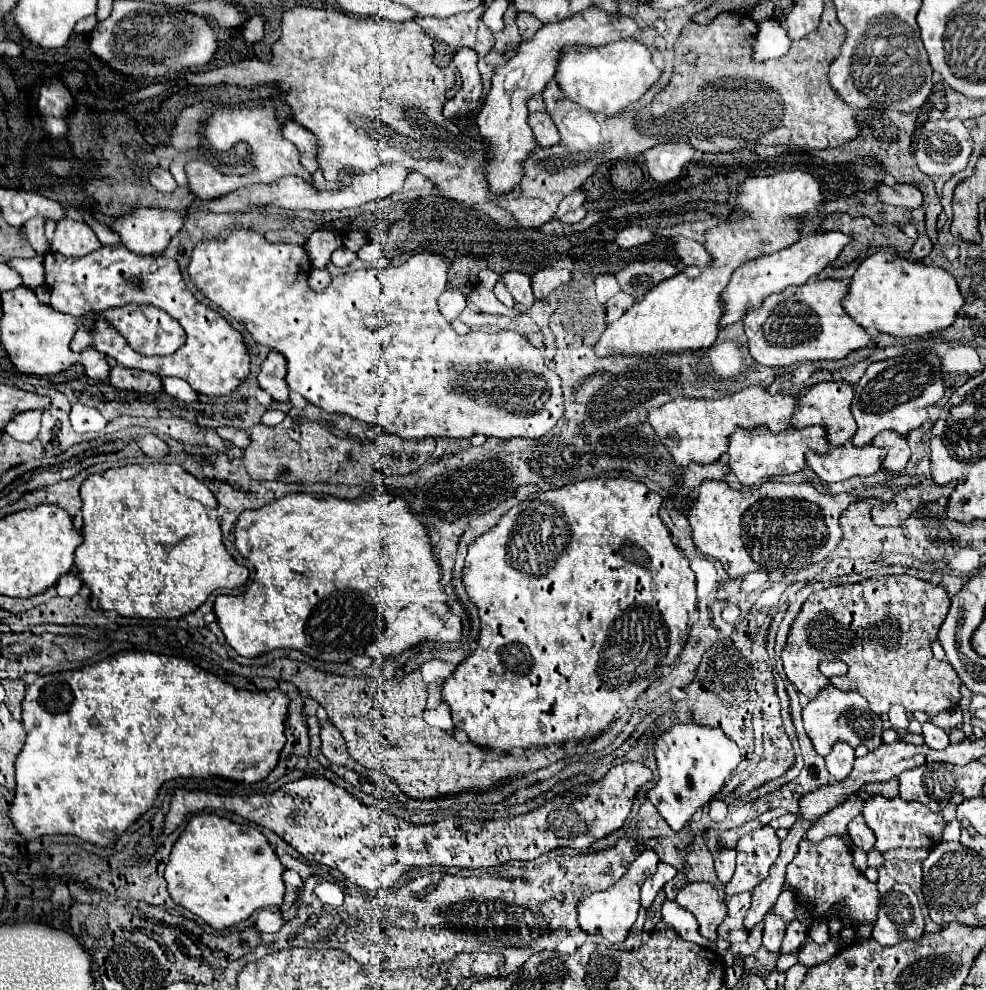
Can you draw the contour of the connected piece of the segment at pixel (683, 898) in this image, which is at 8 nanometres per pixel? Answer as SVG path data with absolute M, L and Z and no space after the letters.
M689 882L681 888L675 902L697 918L699 934L703 938L717 940L717 928L727 914L727 906L709 882Z

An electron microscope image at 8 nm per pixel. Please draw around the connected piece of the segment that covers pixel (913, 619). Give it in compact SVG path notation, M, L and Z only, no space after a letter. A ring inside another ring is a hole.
M881 576L845 586L829 586L825 590L813 592L805 600L801 612L797 614L797 618L789 628L787 644L781 652L785 676L809 700L813 700L825 684L833 684L841 690L853 690L861 694L869 702L871 710L879 716L889 712L893 704L905 706L907 712L921 710L929 716L937 716L939 712L957 706L961 700L959 694L961 680L957 672L949 662L937 660L931 652L931 642L937 638L937 632L945 620L947 610L949 610L947 590L941 584L933 586L931 582L913 576ZM821 660L843 660L849 666L847 676L827 678L825 674L819 672Z

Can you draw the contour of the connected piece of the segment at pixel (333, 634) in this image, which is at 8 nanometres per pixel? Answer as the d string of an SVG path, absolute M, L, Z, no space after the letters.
M287 494L259 510L245 510L235 524L235 546L241 552L241 556L247 558L249 566L255 570L253 580L247 586L247 590L237 596L227 596L227 594L217 596L213 610L229 646L241 656L251 658L273 648L295 648L323 662L347 662L357 654L369 654L375 660L381 660L381 658L397 656L409 646L415 646L425 640L455 642L461 636L461 630L463 630L461 616L453 614L451 606L447 604L447 594L441 584L443 572L439 562L435 560L429 534L423 528L423 524L415 518L409 504L395 494L377 494L377 496L359 498L359 500L343 500L337 496L317 496L317 494Z

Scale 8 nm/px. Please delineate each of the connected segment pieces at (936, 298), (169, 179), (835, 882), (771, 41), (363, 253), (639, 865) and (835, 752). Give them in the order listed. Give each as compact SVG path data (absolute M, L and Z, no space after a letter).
M875 252L857 266L855 276L849 284L849 292L843 298L843 310L849 318L853 318L863 328L875 328L877 332L887 332L891 336L907 338L907 336L921 336L951 326L963 302L965 300L961 298L955 278L947 274L943 268L921 266L921 262L909 262L907 258L889 252Z
M159 166L151 170L149 182L151 182L159 192L167 192L167 194L177 188L177 182L175 182L175 178L171 176L171 172L169 172L169 170L163 170L163 168L159 168Z
M829 836L819 844L811 844L809 840L801 842L797 856L787 866L785 884L795 894L801 894L805 898L807 906L811 908L809 914L813 920L827 920L831 916L839 916L843 922L847 922L847 916L839 912L839 904L845 904L849 908L849 918L853 918L855 922L875 922L879 906L877 886L851 866L851 852L847 852L847 844L843 838Z
M765 20L759 24L757 40L755 40L755 58L767 60L787 54L791 48L791 38L787 30L777 20Z
M368 239L368 242L357 252L359 259L371 264L382 256L384 256L383 248L381 248L381 242L377 242L377 240Z
M645 850L631 866L629 866L629 872L623 874L619 878L617 884L609 886L607 890L603 892L595 892L595 894L589 894L587 898L583 898L579 904L577 904L577 916L579 916L579 926L581 930L585 930L587 934L599 934L603 938L607 938L609 942L613 944L619 944L627 938L627 932L629 928L633 926L633 922L637 920L637 912L639 912L639 890L641 890L641 884L647 880L647 876L653 876L655 874L655 868L657 868L657 854L653 850Z
M835 742L831 754L825 758L827 770L835 782L841 782L849 776L853 762L855 762L855 750L845 742Z

